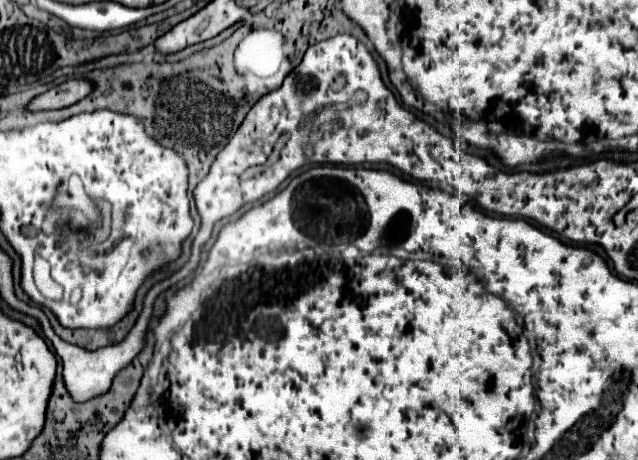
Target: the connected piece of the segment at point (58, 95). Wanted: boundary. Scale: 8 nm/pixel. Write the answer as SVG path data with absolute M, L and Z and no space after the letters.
M67 80L39 96L35 96L29 104L27 110L37 112L37 110L55 110L55 108L65 108L75 102L79 102L83 96L91 92L91 84L85 80Z

